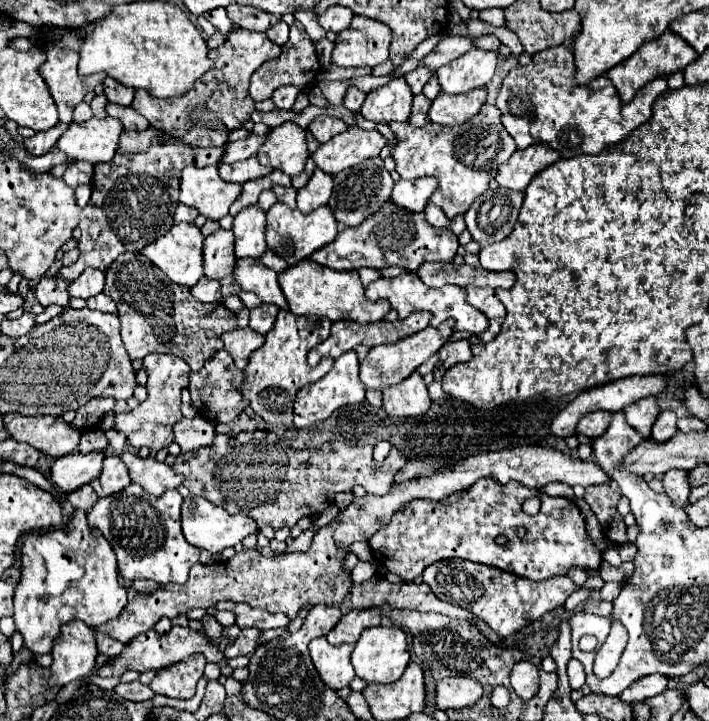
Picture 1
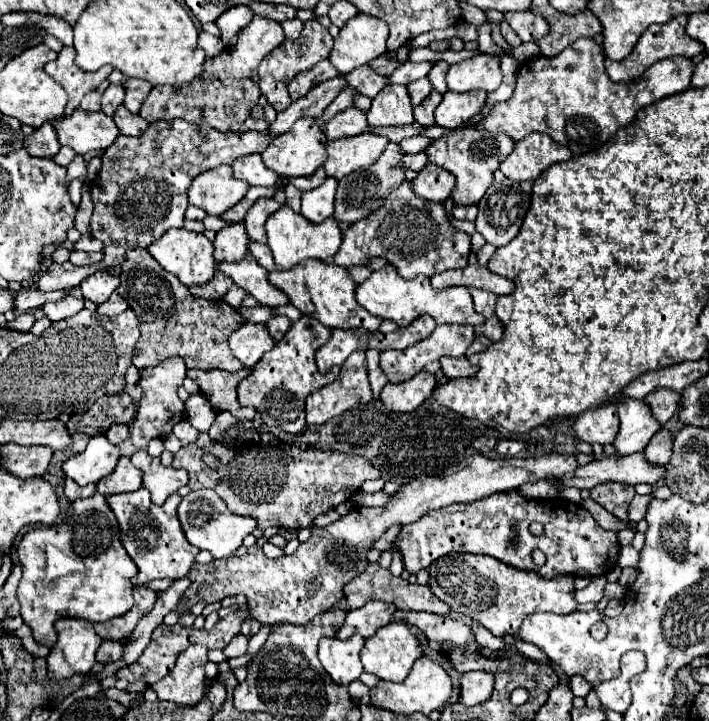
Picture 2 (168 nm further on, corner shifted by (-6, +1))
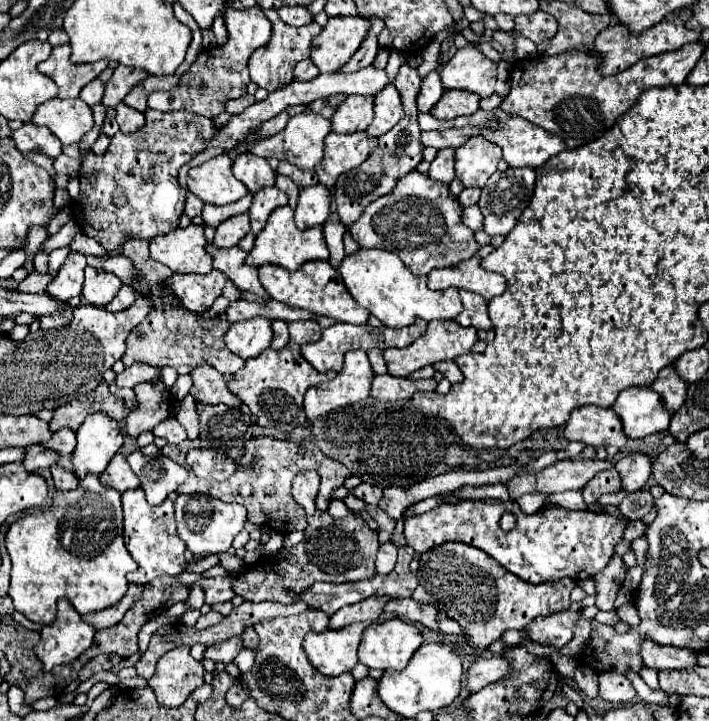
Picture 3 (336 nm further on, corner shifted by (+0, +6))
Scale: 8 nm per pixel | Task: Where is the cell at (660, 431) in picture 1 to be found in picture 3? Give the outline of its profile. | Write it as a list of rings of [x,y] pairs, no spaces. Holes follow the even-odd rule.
[[[628,454],[616,462],[616,470],[620,474],[622,490],[632,494],[644,488],[652,470],[652,462],[644,454]]]

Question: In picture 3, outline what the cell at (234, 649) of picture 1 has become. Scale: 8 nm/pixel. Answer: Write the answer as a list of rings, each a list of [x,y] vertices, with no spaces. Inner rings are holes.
[[[230,638],[230,640],[226,640],[226,642],[208,646],[206,652],[204,652],[204,658],[212,660],[212,662],[216,662],[216,664],[218,664],[218,662],[222,662],[222,664],[230,664],[242,648],[244,648],[242,638]]]

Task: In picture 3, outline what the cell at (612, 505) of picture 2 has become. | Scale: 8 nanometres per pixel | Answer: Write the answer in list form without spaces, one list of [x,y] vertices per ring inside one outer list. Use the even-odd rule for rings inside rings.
[[[616,468],[610,470],[602,470],[598,472],[584,488],[582,488],[582,496],[586,504],[594,504],[602,494],[608,492],[620,492],[620,476],[616,472]]]

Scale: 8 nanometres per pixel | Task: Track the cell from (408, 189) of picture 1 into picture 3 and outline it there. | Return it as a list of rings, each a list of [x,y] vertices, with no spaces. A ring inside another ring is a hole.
[[[454,148],[438,150],[436,160],[430,164],[428,176],[438,182],[444,182],[444,184],[450,184],[454,180],[454,176],[456,176],[454,174]]]

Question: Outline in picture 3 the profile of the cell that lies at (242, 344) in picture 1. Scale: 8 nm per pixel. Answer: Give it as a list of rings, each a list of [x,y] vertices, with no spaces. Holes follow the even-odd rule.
[[[262,316],[236,322],[224,334],[224,342],[226,342],[228,350],[232,350],[236,356],[240,356],[244,360],[254,358],[270,346],[272,322]]]

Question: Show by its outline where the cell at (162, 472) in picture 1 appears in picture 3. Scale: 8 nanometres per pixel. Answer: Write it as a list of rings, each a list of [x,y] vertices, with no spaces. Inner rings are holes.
[[[132,452],[128,456],[128,464],[132,466],[134,474],[140,478],[146,500],[152,506],[162,504],[166,496],[174,492],[180,484],[184,484],[188,478],[186,468],[182,468],[180,464],[172,462],[162,454],[150,458],[144,456],[142,452]]]

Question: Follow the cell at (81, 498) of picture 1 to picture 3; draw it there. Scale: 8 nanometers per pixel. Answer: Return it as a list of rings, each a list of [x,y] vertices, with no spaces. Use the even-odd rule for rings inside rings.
[[[52,466],[52,480],[56,490],[74,490],[74,486],[78,486],[78,476],[70,470],[64,470],[62,466]]]

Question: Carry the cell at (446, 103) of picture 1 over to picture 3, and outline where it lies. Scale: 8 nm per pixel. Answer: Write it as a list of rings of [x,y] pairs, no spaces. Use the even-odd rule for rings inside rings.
[[[446,90],[438,104],[430,110],[430,114],[438,120],[452,120],[458,116],[468,116],[478,110],[478,94],[470,94],[464,90]]]

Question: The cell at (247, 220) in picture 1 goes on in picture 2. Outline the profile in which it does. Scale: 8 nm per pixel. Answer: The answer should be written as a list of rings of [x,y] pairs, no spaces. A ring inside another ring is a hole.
[[[260,197],[248,211],[246,219],[244,219],[244,225],[246,225],[246,231],[248,231],[248,237],[256,243],[266,243],[266,229],[264,229],[264,223],[266,219],[276,211],[280,209],[280,203],[276,199],[266,199],[266,197]]]

